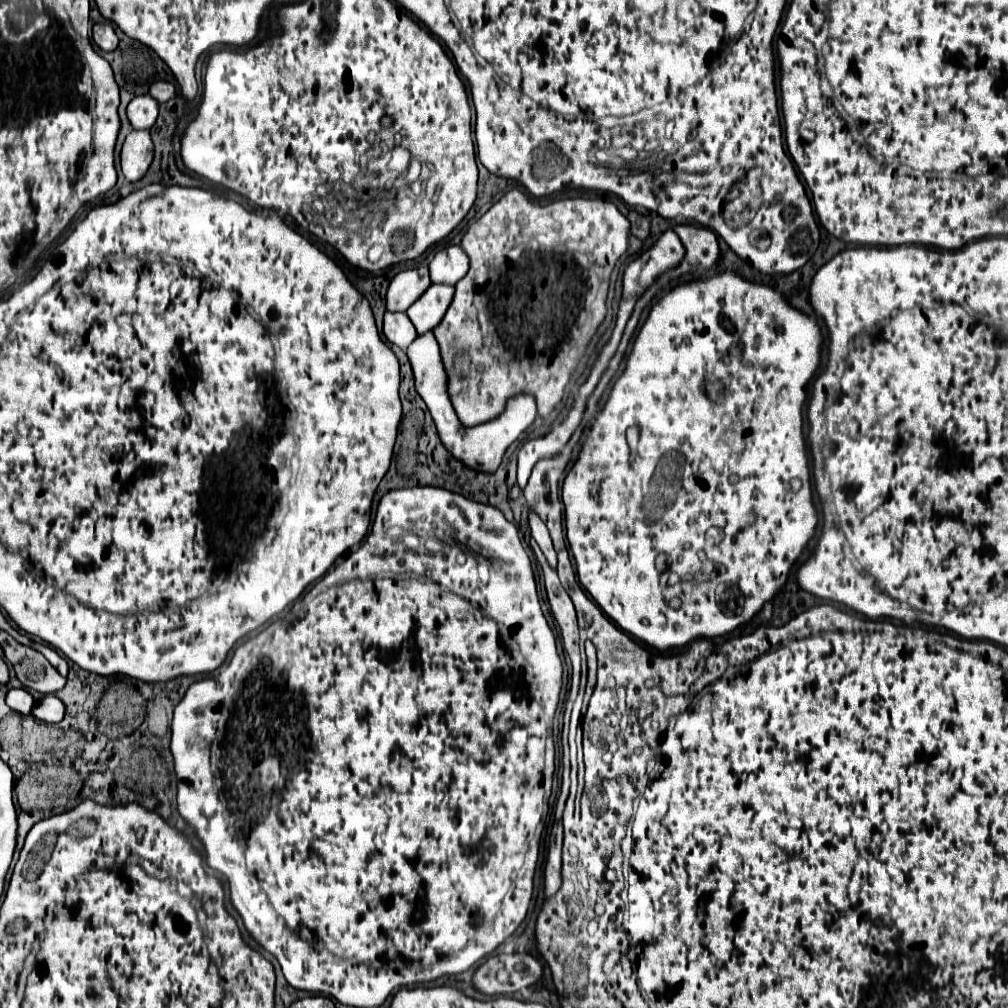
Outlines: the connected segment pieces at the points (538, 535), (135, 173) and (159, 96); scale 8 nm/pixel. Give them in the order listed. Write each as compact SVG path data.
M529 509L529 527L531 527L533 539L539 543L541 551L545 553L547 561L551 563L551 567L557 567L557 555L555 555L555 551L553 551L553 543L551 543L547 525L541 521L541 517L539 517L533 509Z
M147 129L131 131L121 149L121 169L127 181L139 181L153 161L153 141Z
M157 81L149 87L149 93L159 101L159 103L165 103L169 99L173 99L177 95L177 89L173 83L167 83L167 81Z

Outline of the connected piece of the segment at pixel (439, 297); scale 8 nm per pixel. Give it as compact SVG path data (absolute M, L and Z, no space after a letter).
M431 285L407 309L407 315L419 335L423 335L425 331L431 331L443 319L447 307L453 301L453 295L455 295L455 287L451 285Z

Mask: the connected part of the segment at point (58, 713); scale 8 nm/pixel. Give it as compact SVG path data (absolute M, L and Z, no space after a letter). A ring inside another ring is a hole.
M45 695L37 707L33 717L45 721L45 723L59 723L65 717L65 705L61 703L61 699L57 699L55 695Z

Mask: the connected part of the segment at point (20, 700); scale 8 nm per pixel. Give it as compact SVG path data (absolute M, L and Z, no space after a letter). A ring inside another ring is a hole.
M9 689L7 691L7 705L21 715L31 715L31 711L35 707L35 699L27 689Z

